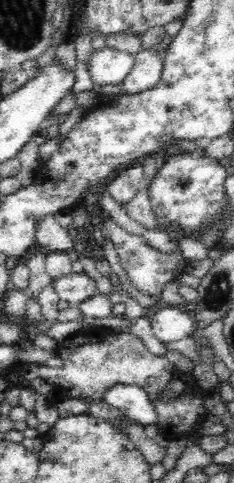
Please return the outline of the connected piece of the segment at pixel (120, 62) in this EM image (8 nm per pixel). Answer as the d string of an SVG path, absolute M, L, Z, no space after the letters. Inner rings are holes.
M104 47L100 51L92 51L88 71L94 79L94 85L122 85L122 81L130 75L136 65L136 55L116 51L112 47Z

